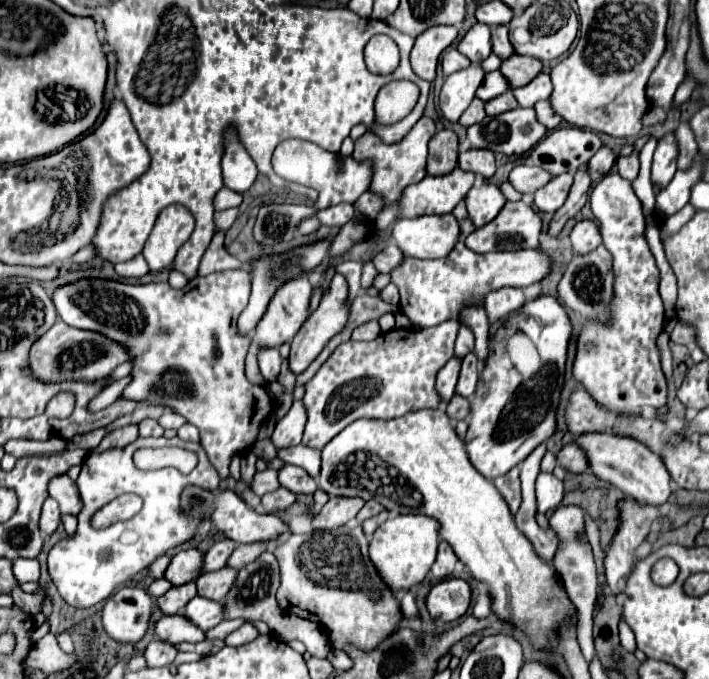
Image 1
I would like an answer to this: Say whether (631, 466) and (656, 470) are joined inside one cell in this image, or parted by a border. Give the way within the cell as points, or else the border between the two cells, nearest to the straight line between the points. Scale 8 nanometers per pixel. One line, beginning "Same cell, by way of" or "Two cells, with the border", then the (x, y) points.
Same cell, by way of (644, 477)

